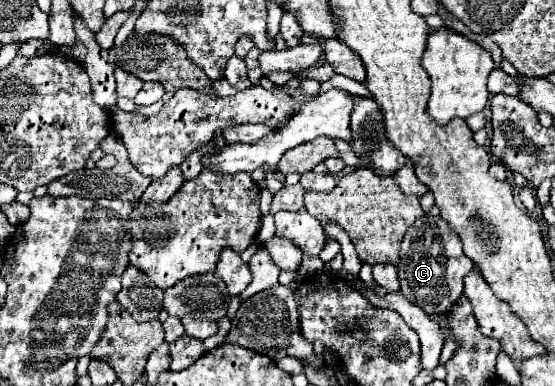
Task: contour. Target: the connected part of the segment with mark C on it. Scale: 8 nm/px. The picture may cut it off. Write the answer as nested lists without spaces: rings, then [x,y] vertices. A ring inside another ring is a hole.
[[[425,214],[421,222],[415,224],[405,234],[405,240],[399,248],[399,292],[423,308],[429,316],[447,316],[453,308],[453,304],[463,294],[463,278],[473,268],[473,262],[463,254],[463,244],[457,234],[451,232],[449,224],[441,216]]]

